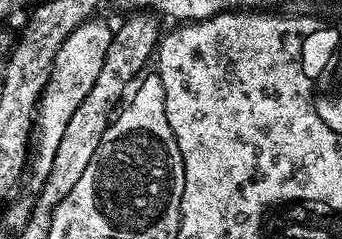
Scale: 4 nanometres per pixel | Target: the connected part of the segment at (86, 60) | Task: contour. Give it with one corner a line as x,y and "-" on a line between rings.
97,17
89,18
79,23
66,37
50,63
48,82
44,85
44,92
40,97
38,110
34,118
34,147
36,143
36,160
31,160
30,169
40,177
47,176
52,168
54,153
58,149
58,141
62,141
60,127
66,129
64,119
69,121
68,111
74,113
79,103
94,86
94,81
101,72
102,63
106,58
106,51
110,47
113,28
108,28

